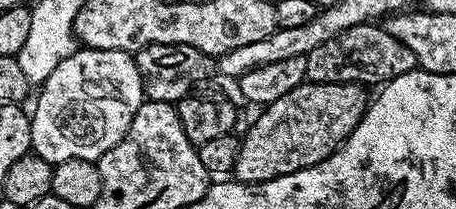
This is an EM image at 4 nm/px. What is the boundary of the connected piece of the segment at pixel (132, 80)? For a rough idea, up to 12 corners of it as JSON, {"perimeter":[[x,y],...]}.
{"perimeter":[[85,47],[30,112],[31,151],[99,161],[146,99],[133,53]]}

